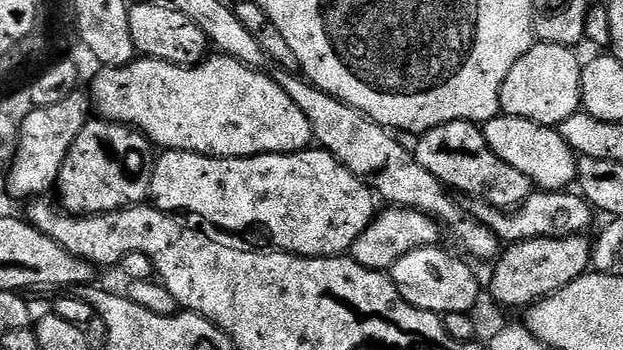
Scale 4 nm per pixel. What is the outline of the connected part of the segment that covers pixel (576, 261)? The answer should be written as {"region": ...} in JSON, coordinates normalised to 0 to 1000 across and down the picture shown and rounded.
{"region":[[[925,669],[915,680],[860,680],[822,694],[790,763],[791,797],[782,806],[783,837],[787,829],[793,857],[804,874],[836,874],[835,880],[848,880],[872,851],[883,851],[947,769],[952,691],[942,683],[944,677]]]}

